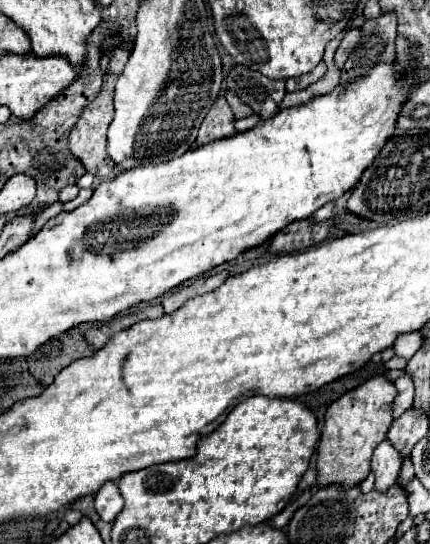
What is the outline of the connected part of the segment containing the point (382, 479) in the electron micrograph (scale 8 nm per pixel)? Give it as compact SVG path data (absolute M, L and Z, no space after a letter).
M385 439L383 443L379 443L371 459L371 473L375 475L375 491L379 493L389 491L395 485L399 471L401 471L401 459L397 451L391 447L391 443L387 443Z

